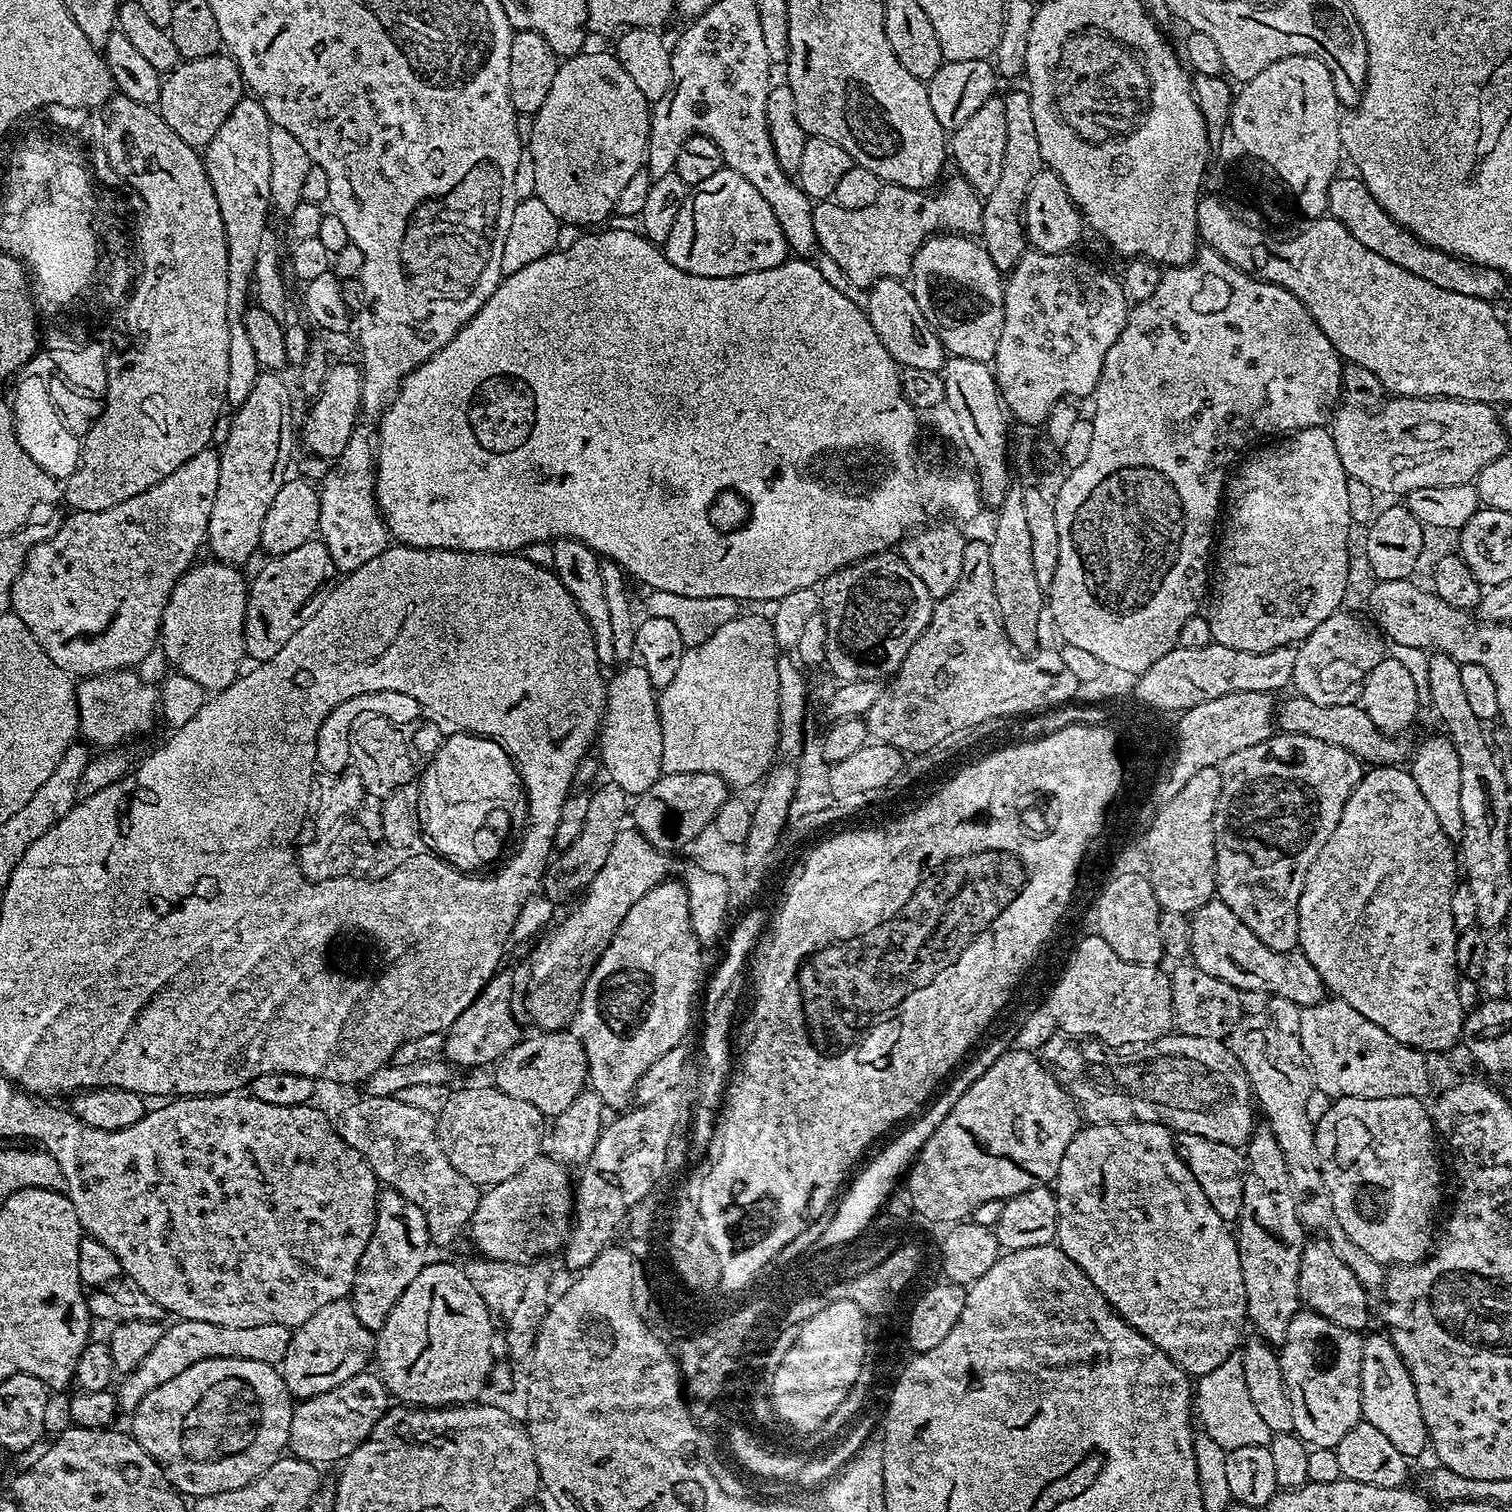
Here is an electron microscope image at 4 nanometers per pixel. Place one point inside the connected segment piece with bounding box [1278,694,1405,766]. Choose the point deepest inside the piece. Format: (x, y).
(1349, 726)

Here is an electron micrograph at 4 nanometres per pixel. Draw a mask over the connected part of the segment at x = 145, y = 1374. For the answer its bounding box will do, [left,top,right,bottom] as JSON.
[115,1319,293,1413]

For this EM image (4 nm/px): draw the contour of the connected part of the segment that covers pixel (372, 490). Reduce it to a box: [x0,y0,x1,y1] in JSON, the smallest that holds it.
[318,426,390,574]

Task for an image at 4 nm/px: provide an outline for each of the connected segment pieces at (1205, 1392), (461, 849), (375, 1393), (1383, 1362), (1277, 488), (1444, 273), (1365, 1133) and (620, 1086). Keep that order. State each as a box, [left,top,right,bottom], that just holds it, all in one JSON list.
[[1194,1352,1274,1453],[419,730,528,870],[288,1370,390,1466],[1360,1331,1429,1458],[1206,427,1354,652],[1327,174,1506,301],[1315,1096,1440,1266],[574,878,705,1110]]

